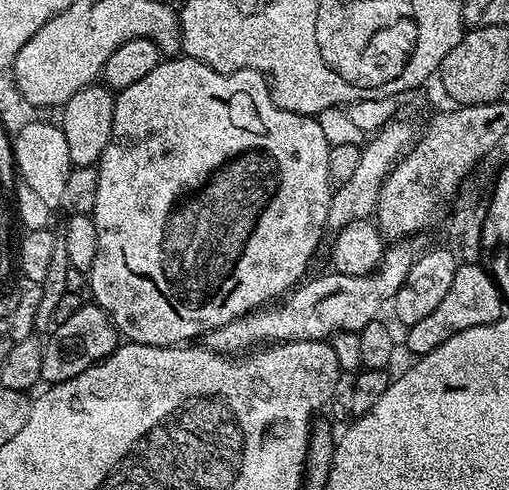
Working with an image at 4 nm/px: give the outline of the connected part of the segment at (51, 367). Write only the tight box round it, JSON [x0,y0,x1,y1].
[40,303,120,386]

